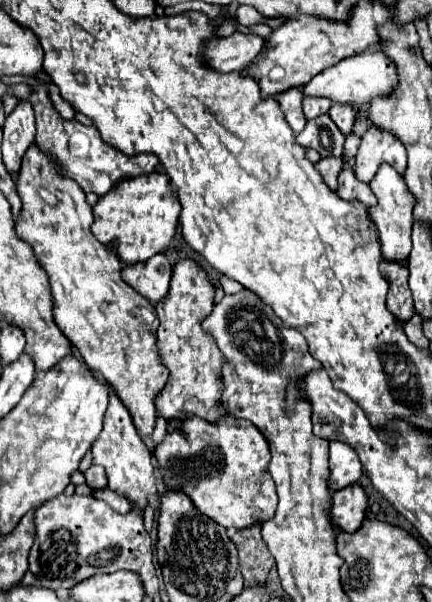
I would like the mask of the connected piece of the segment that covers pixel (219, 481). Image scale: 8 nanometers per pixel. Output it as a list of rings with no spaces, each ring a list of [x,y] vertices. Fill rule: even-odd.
[[[187,419],[183,423],[183,433],[185,437],[181,435],[181,431],[167,433],[163,443],[153,451],[167,489],[187,493],[201,513],[205,513],[225,529],[247,529],[261,521],[273,519],[277,509],[277,495],[273,491],[273,481],[269,481],[269,473],[263,473],[265,463],[269,463],[269,447],[265,445],[265,437],[261,437],[259,429],[253,429],[249,421],[217,421],[215,425],[211,425],[207,421]]]

